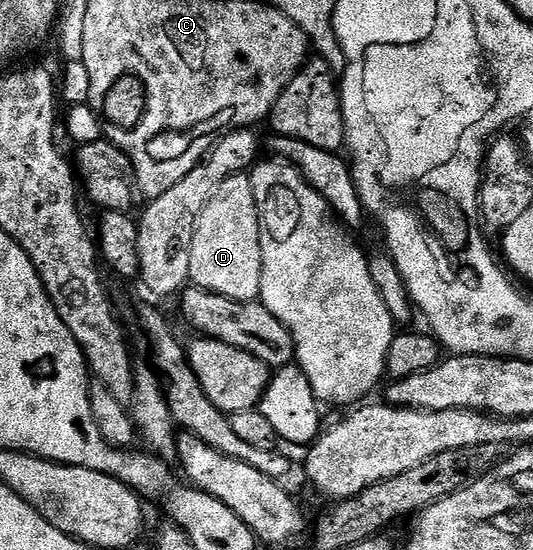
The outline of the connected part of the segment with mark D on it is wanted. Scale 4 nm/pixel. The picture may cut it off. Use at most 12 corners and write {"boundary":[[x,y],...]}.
{"boundary":[[251,177],[221,182],[197,213],[190,283],[259,300]]}

